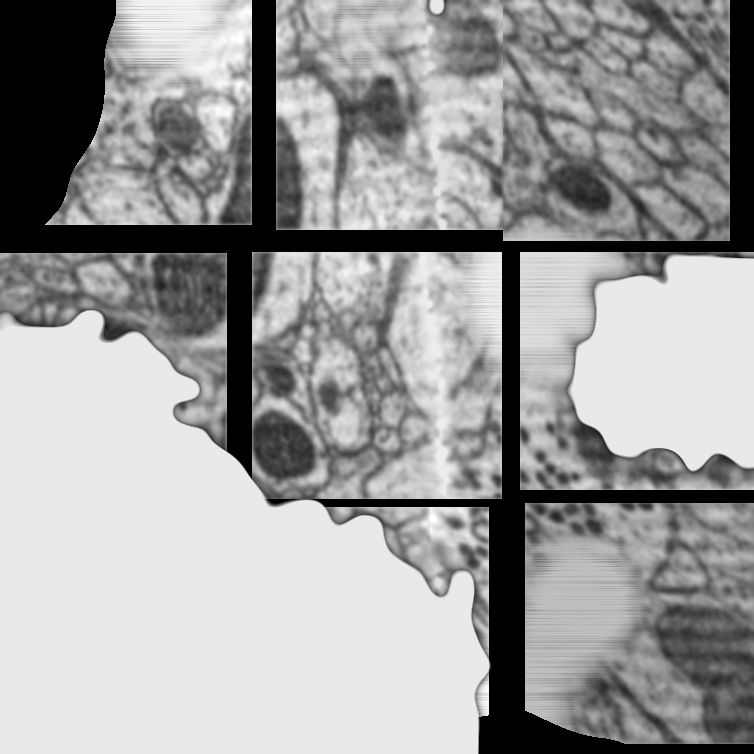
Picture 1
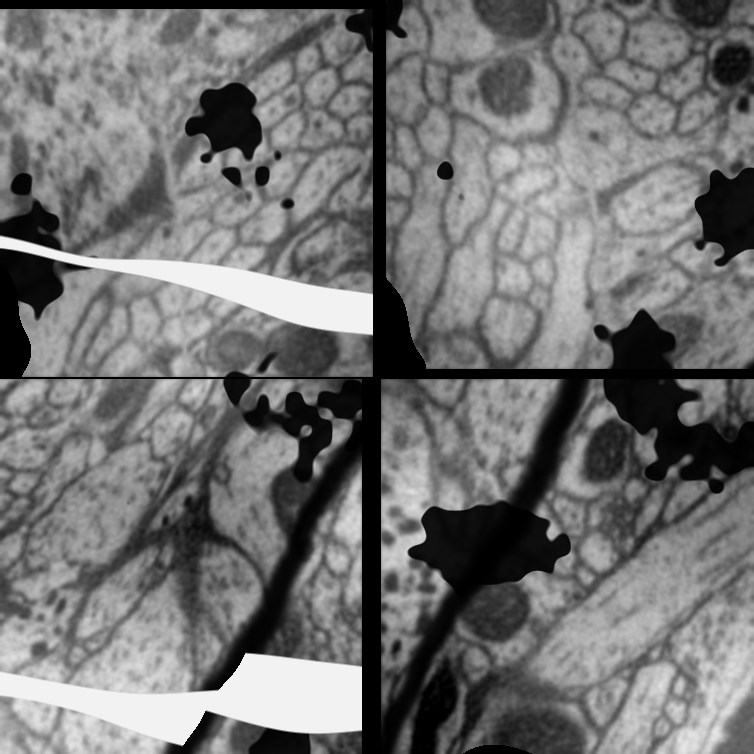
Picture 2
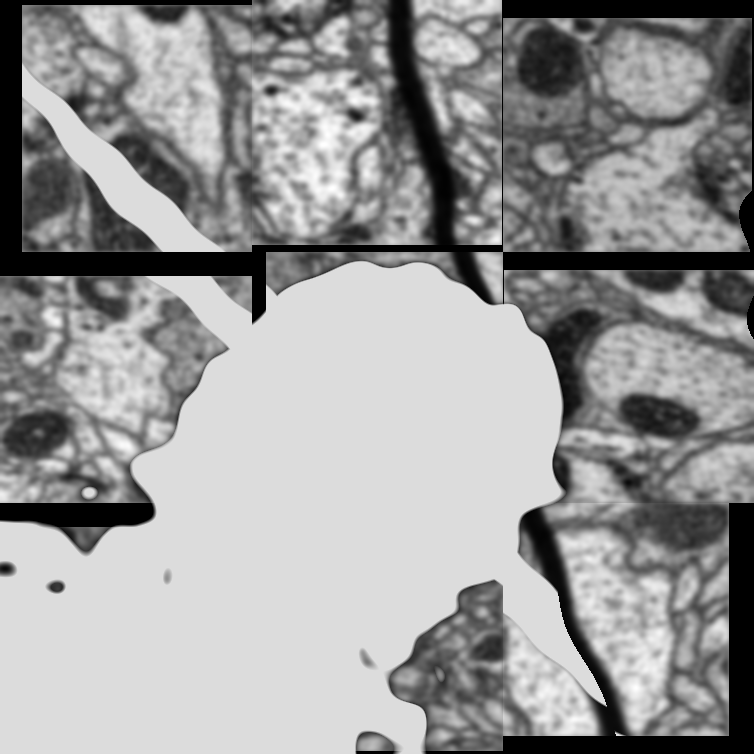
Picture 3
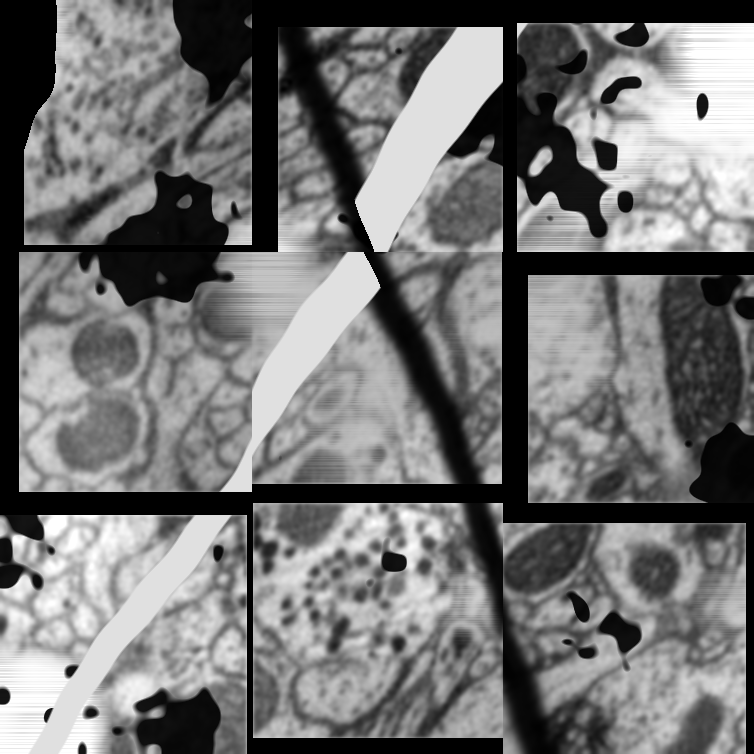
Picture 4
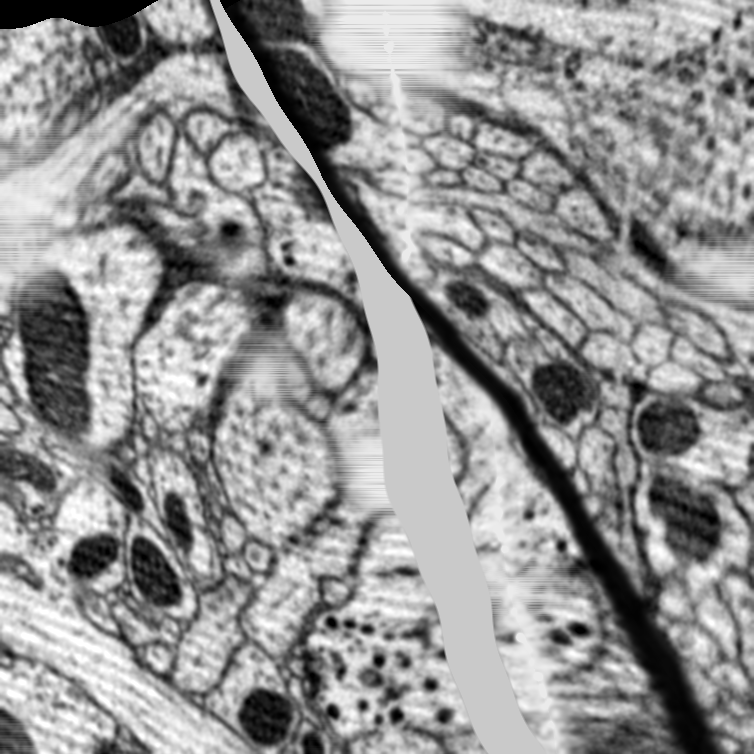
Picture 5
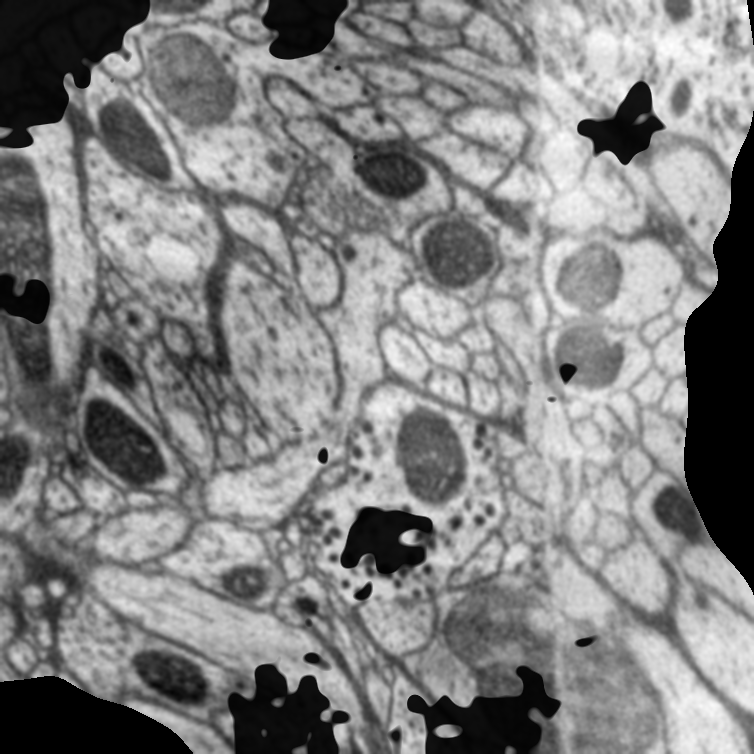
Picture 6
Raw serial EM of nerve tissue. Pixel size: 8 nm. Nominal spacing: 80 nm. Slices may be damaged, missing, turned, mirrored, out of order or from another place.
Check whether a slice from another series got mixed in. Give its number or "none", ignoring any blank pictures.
3

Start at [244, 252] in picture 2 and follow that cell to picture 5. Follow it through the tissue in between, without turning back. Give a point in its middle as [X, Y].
[548, 309]

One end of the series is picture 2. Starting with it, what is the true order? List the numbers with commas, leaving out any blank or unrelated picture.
2, 5, 1, 4, 6

